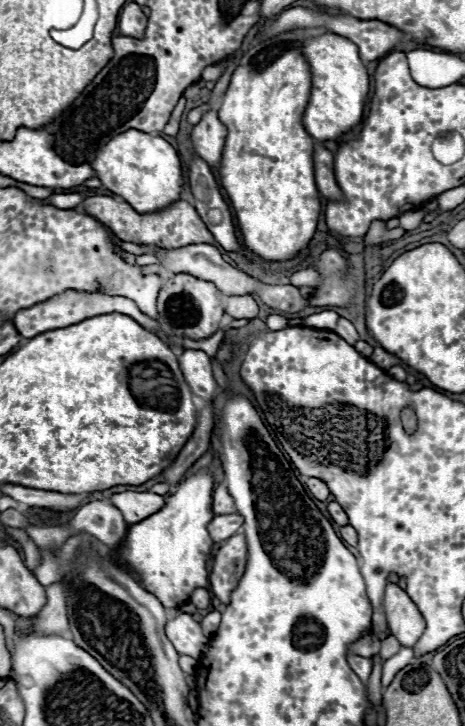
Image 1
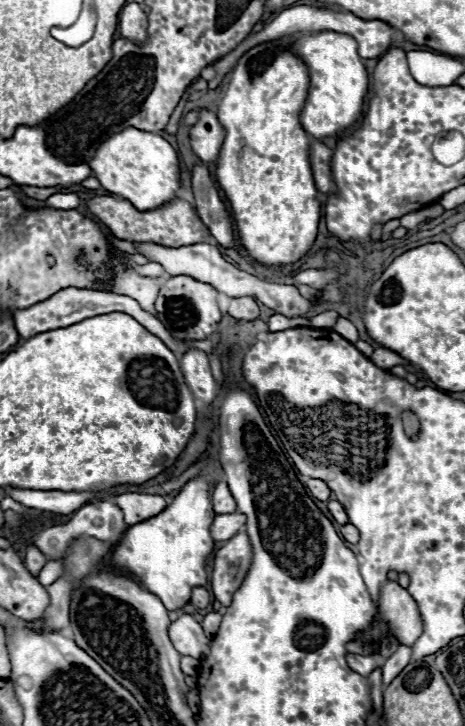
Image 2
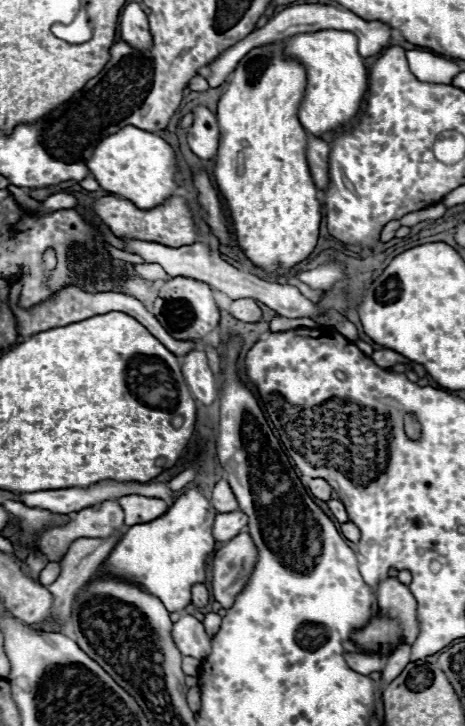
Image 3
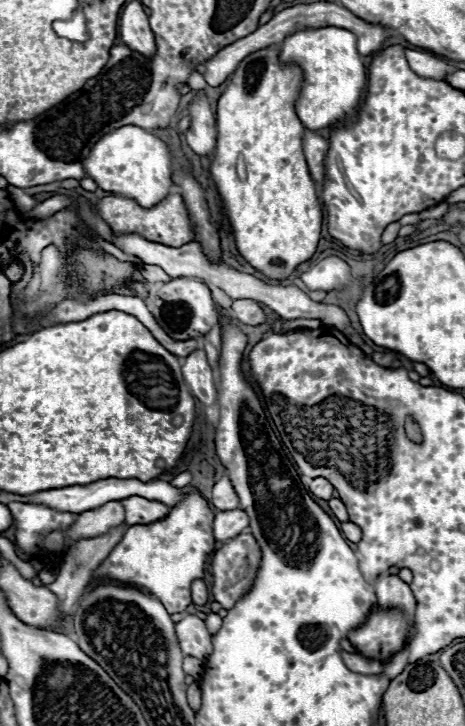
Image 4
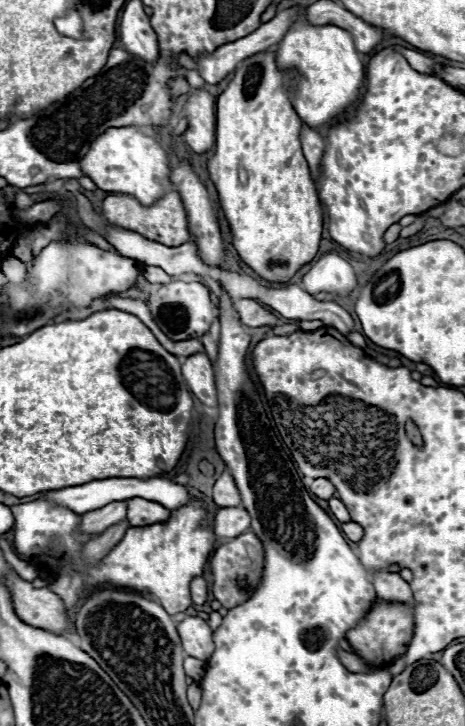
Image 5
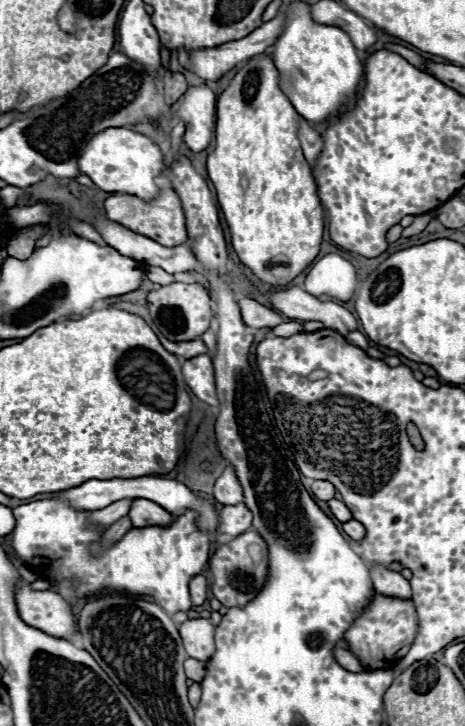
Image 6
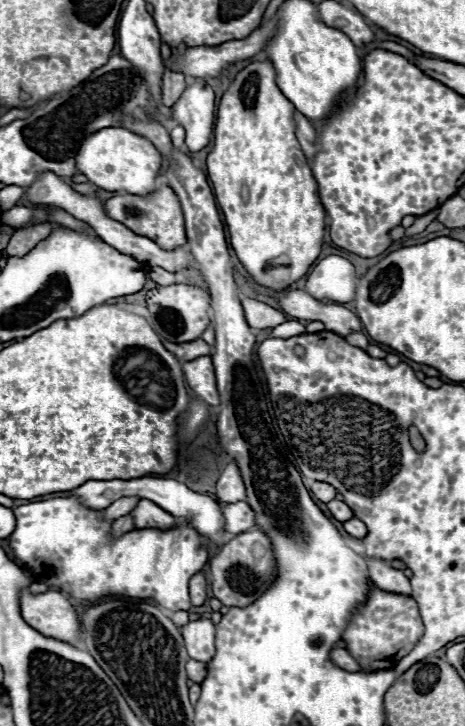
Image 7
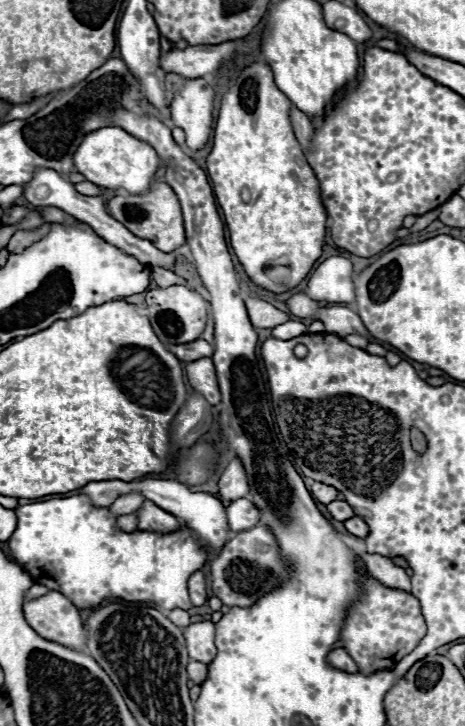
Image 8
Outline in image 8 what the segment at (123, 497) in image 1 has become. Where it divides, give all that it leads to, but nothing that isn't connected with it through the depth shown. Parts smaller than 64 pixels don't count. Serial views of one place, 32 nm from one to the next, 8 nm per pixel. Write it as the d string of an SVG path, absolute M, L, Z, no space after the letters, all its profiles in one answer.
M144 500L142 506L136 510L136 514L138 514L138 530L152 530L152 532L166 534L180 528L180 522L176 520L176 516L158 508L150 500Z

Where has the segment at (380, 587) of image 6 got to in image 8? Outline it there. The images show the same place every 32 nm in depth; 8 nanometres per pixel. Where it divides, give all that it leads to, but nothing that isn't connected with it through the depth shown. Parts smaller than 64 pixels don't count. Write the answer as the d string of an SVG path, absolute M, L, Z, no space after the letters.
M362 554L362 560L366 562L370 576L376 578L382 586L410 592L410 578L406 576L404 568L394 566L390 558L384 558L378 554Z

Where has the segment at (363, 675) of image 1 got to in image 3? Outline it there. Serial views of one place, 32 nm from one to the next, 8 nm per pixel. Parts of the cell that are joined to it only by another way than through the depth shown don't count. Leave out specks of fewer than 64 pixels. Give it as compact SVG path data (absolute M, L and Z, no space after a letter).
M346 652L344 658L346 658L346 664L354 672L364 674L364 676L368 676L372 672L380 672L386 666L386 658L378 656L378 654L350 654L350 652Z

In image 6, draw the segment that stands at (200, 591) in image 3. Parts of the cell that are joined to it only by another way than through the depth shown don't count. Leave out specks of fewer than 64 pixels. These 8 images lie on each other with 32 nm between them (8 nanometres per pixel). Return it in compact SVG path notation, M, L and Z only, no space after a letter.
M202 574L192 578L192 582L190 582L190 596L192 596L192 604L194 606L200 606L200 604L206 602L208 586L206 586L206 578Z

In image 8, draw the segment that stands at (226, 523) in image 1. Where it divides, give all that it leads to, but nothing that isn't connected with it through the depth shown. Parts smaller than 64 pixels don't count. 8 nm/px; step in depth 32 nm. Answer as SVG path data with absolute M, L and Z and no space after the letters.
M240 498L226 506L226 516L228 516L228 528L232 532L240 532L240 530L250 530L252 526L256 526L260 512L250 500Z

